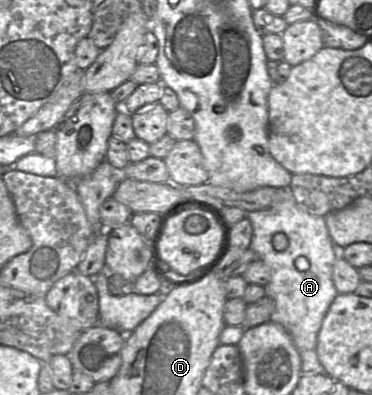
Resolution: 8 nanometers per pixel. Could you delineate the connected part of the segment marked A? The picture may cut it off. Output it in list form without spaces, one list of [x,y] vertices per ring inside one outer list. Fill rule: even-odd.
[[[291,193],[291,198],[265,210],[248,212],[247,217],[253,228],[249,248],[270,268],[270,281],[264,286],[266,296],[272,298],[275,303],[270,321],[280,324],[290,334],[301,357],[303,374],[326,374],[317,355],[317,336],[325,314],[338,295],[338,291],[333,282],[333,266],[337,258],[324,216],[312,215],[299,208]],[[277,233],[285,234],[289,240],[289,245],[284,251],[277,251],[273,247],[272,239]]]

